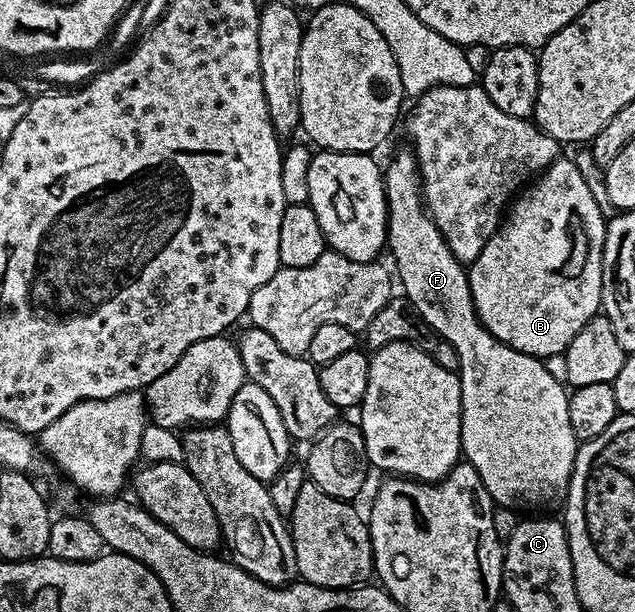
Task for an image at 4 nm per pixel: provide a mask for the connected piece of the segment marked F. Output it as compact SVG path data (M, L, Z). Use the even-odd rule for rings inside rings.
M411 151L405 153L396 153L389 163L388 169L383 170L384 190L386 191L386 199L388 200L388 243L387 252L392 252L392 257L396 260L396 269L394 265L394 273L398 278L398 285L402 288L403 296L407 297L409 303L418 311L418 315L422 315L422 319L428 326L436 332L437 338L446 343L450 343L450 347L454 347L454 351L458 351L458 363L460 364L460 394L462 395L462 431L460 432L460 448L462 457L467 464L474 467L474 471L478 471L478 479L482 479L482 483L486 487L486 491L490 491L493 502L497 506L505 509L514 509L517 511L544 511L547 505L559 506L561 502L568 496L568 480L572 478L572 468L574 467L574 459L578 442L574 431L570 427L570 411L568 410L568 394L569 390L565 388L561 381L553 379L550 371L546 371L543 360L539 357L531 357L522 351L512 349L506 343L502 343L491 333L491 331L480 322L480 316L476 313L474 307L474 299L470 291L470 283L468 282L468 270L461 265L460 261L452 252L446 243L446 239L442 239L442 231L438 231L438 227L434 223L434 219L428 214L428 208L424 206L424 195L420 183L420 172L416 166L416 154Z

